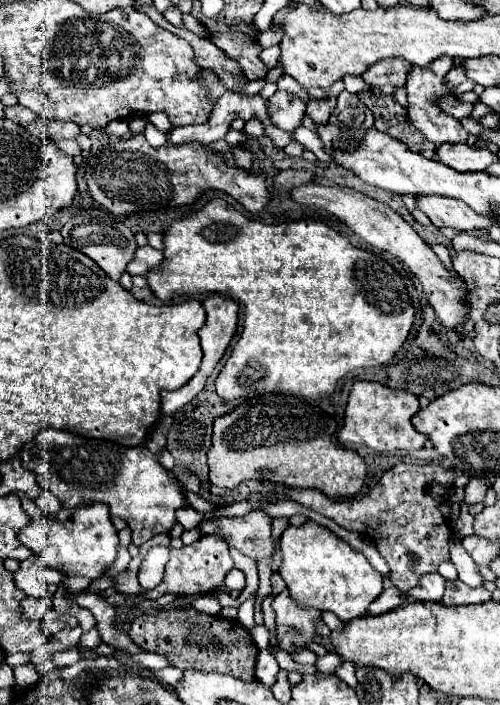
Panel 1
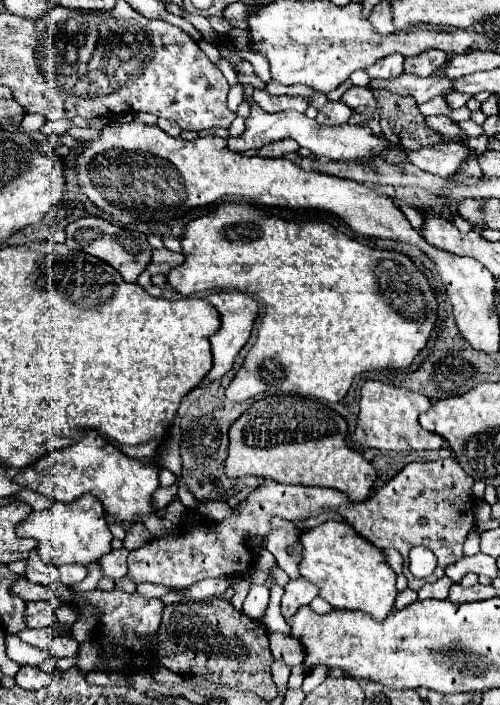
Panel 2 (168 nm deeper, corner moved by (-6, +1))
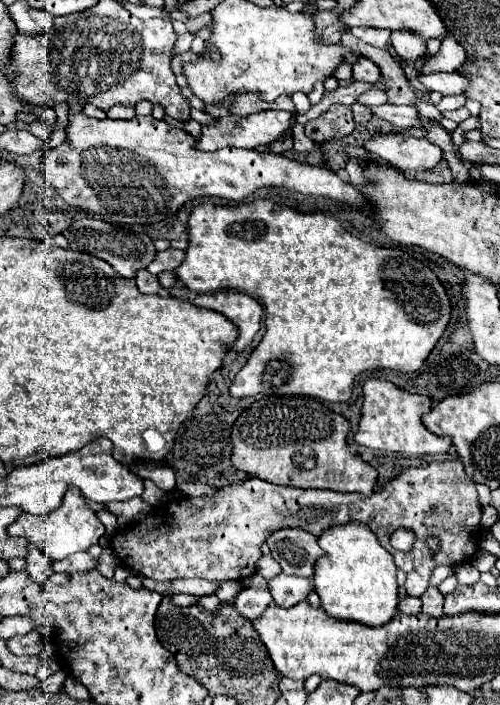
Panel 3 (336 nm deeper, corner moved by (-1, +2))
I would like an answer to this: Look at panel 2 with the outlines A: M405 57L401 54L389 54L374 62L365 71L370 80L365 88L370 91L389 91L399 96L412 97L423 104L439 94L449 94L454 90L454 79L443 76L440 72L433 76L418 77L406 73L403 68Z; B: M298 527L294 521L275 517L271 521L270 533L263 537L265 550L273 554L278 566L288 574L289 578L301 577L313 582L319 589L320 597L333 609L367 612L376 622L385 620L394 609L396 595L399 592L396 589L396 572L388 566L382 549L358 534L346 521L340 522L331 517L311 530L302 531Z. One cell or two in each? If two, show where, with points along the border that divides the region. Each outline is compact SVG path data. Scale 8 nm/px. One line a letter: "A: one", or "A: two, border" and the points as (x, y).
A: two, border (404, 72), (396, 77), (385, 80), (370, 79)
B: two, border (303, 531), (299, 536), (302, 546), (301, 559), (298, 564), (300, 576)

